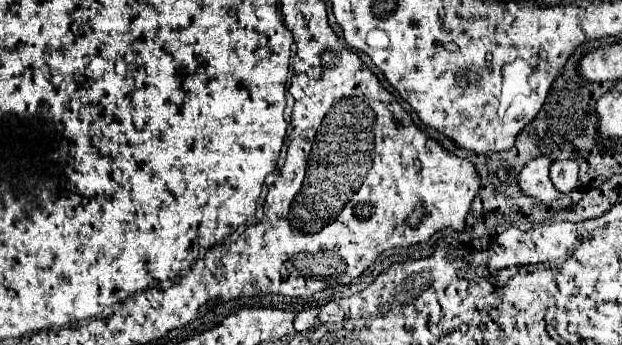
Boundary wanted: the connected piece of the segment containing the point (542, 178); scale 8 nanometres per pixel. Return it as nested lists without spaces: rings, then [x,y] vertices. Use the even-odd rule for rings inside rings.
[[[541,155],[523,167],[523,171],[519,173],[519,181],[517,181],[523,195],[533,197],[541,203],[551,203],[551,201],[563,197],[563,193],[557,191],[549,179],[551,163],[553,161],[549,157]]]

